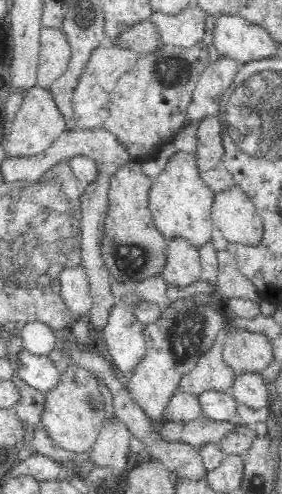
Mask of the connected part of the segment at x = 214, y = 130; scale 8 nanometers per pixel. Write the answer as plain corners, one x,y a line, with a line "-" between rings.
207,115
198,125
196,143
197,167
206,171
221,165
224,153
220,115

